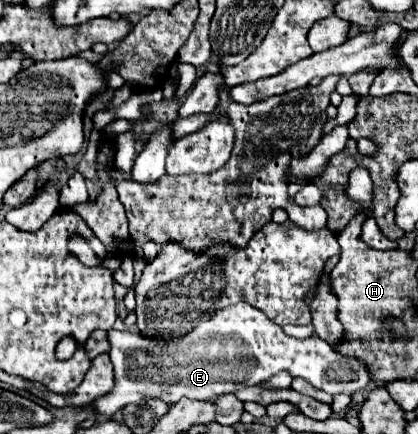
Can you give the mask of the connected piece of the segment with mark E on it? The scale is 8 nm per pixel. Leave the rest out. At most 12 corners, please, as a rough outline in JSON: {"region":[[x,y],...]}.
{"region":[[253,305],[159,341],[107,331],[115,387],[91,403],[211,401],[287,369],[331,395],[371,383]]}

